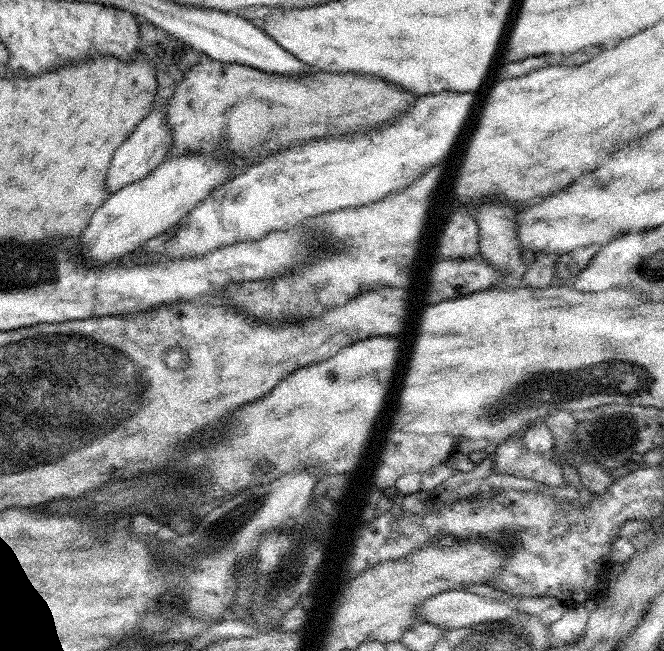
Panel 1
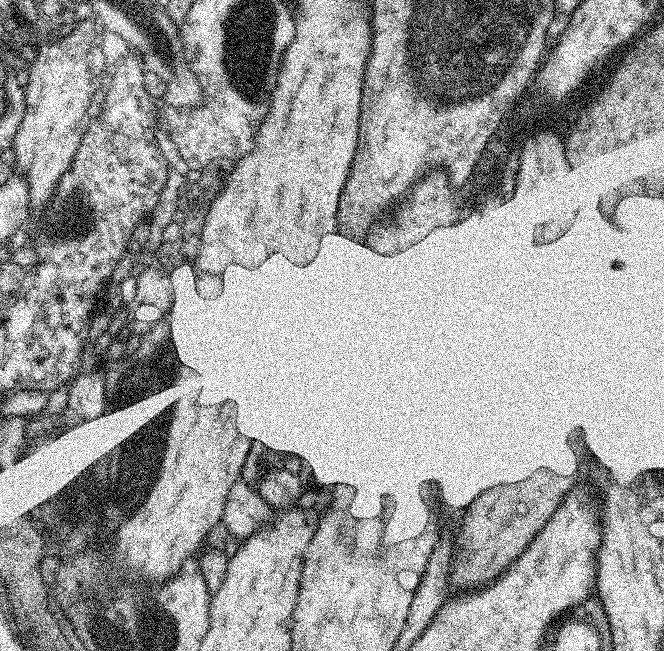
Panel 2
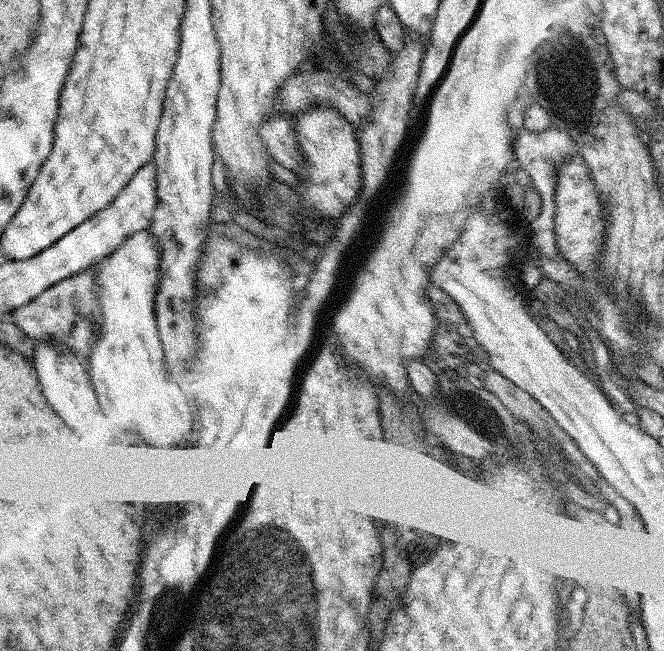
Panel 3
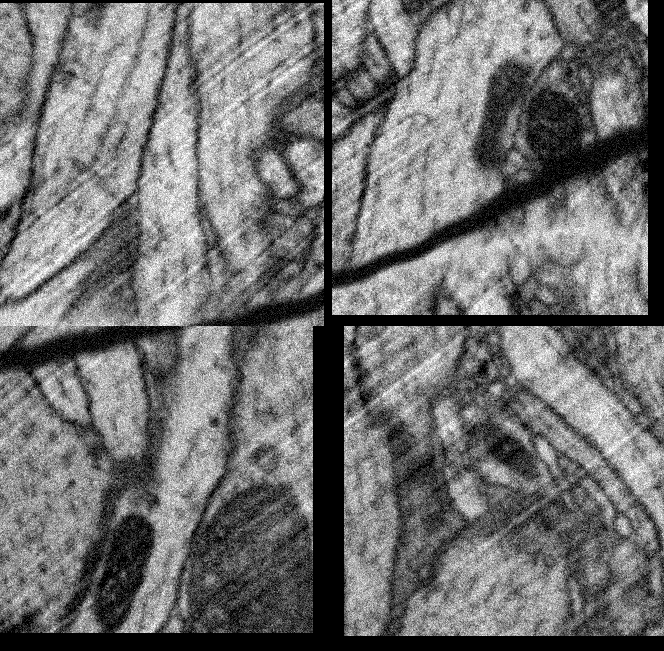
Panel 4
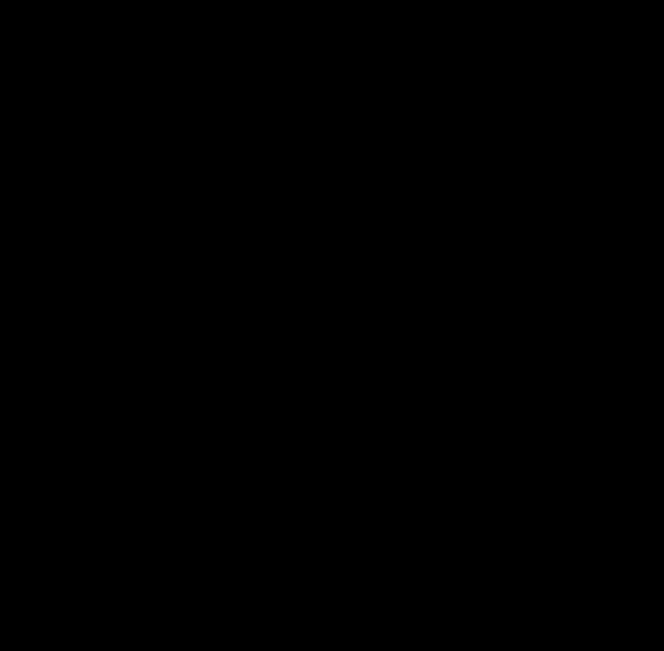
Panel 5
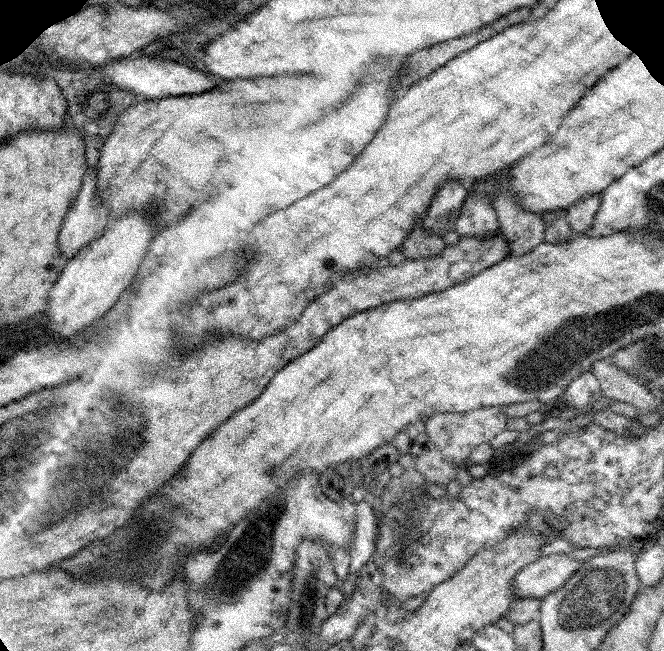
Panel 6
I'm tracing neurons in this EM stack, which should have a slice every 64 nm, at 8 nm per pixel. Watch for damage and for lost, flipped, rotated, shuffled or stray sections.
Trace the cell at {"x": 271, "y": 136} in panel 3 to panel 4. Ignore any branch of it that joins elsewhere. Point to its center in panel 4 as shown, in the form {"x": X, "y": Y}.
{"x": 271, "y": 167}

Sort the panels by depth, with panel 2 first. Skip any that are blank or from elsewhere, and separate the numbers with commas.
2, 6, 1, 4, 3

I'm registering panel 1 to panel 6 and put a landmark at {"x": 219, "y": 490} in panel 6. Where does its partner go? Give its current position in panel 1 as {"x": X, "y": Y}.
{"x": 198, "y": 475}

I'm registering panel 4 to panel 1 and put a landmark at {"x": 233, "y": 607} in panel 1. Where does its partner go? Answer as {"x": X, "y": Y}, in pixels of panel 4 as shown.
{"x": 547, "y": 531}

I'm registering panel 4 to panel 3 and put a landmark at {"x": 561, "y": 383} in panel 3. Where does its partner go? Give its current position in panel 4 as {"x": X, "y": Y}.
{"x": 577, "y": 383}

